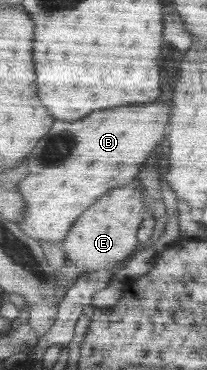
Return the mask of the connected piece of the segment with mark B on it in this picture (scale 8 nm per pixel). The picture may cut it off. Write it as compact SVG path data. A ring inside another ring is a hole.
M152 103L152 105L138 105L128 109L110 109L104 113L94 113L84 121L56 121L52 133L40 141L34 153L27 157L26 166L30 173L22 185L18 185L24 199L26 199L26 215L20 219L18 227L22 227L30 237L36 241L60 243L67 239L75 223L86 213L92 205L104 197L104 193L112 191L114 187L132 183L146 163L148 155L156 149L162 149L162 141L171 133L168 129L170 117L170 103Z

